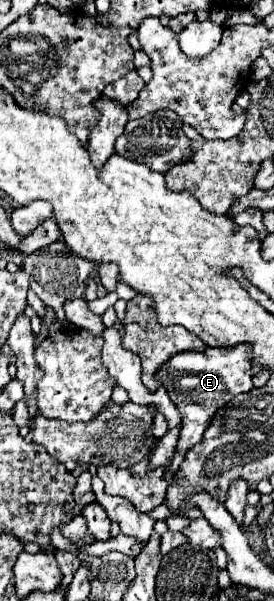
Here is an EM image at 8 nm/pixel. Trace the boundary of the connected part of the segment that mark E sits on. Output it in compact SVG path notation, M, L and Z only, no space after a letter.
M235 345L235 349L215 349L207 347L205 351L185 351L173 355L161 369L159 379L163 387L169 391L171 401L181 411L181 437L177 443L177 453L171 461L169 471L163 473L165 481L173 479L173 469L177 469L187 455L187 451L201 441L203 431L207 429L211 417L219 407L229 403L235 395L253 389L253 365L251 365L251 345Z

